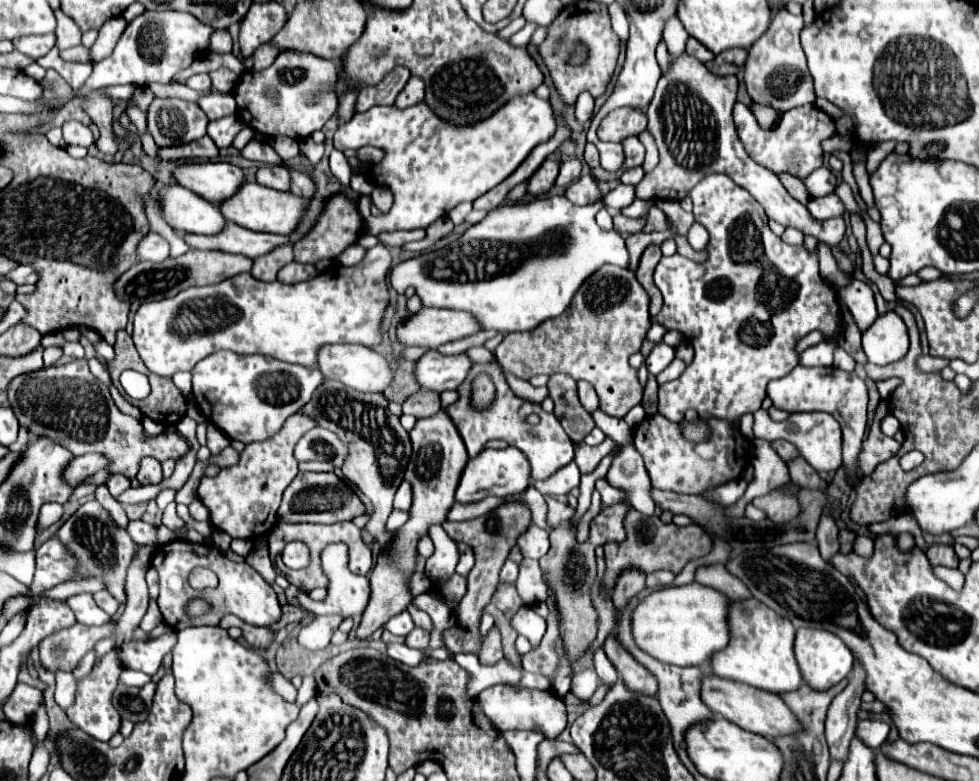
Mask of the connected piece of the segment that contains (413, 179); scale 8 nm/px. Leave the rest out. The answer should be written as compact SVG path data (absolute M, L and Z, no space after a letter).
M535 93L513 97L511 101L507 101L507 105L499 107L491 117L477 121L475 125L451 125L449 121L443 121L425 101L421 101L419 105L411 105L407 109L399 109L395 105L379 105L371 107L365 113L355 113L349 123L341 125L341 129L335 131L335 149L359 149L363 145L371 145L383 149L385 153L383 161L371 167L369 179L375 185L387 187L393 193L395 201L391 211L386 215L374 218L370 215L365 219L366 233L377 237L381 232L389 233L399 229L427 229L431 223L435 223L439 217L445 217L459 203L475 201L477 197L505 181L531 153L531 149L547 141L553 135L553 131L553 109L549 101L537 97Z

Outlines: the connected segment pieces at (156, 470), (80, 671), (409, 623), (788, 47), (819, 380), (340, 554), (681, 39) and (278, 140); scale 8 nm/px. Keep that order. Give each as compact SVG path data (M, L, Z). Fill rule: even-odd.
M145 457L141 461L141 469L137 473L137 481L141 485L151 485L151 483L159 483L161 481L161 463L151 459L151 457Z
M91 651L91 653L77 665L77 669L73 671L73 675L75 675L77 681L81 681L83 677L87 677L87 673L91 673L91 669L93 669L93 661L95 661L95 653Z
M403 611L403 613L395 615L393 619L389 619L389 621L385 623L385 629L387 629L387 631L391 631L393 635L407 637L407 635L415 629L415 623L413 623L413 619L411 619L409 611Z
M779 9L767 33L759 37L755 45L749 49L745 77L743 77L747 85L747 93L753 99L753 103L773 107L779 113L779 117L793 107L815 101L813 79L809 75L807 59L799 43L801 29L803 29L803 17L795 17L787 9Z
M799 365L783 379L769 381L767 395L771 397L777 409L783 409L787 413L825 411L825 413L831 413L839 421L843 429L843 469L847 475L847 485L851 489L857 489L859 481L863 481L857 467L859 467L859 453L863 449L863 437L865 437L865 427L867 427L867 387L865 383L855 373L847 373L837 367L805 369L803 365Z
M335 543L321 553L321 561L327 569L329 585L327 597L323 601L302 601L301 605L315 615L333 615L353 617L363 613L365 599L369 599L369 581L361 575L353 575L347 569L347 545Z
M671 17L667 21L665 33L663 33L663 41L667 43L667 49L669 49L669 67L675 59L679 59L685 53L687 39L689 39L689 35L687 35L685 27L681 25L681 21L677 17Z
M275 137L269 141L273 145L273 149L281 155L281 159L293 159L299 155L299 141L297 139L289 139L289 137Z

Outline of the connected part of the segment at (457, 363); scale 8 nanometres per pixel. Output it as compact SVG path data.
M431 349L417 361L415 377L421 387L441 393L447 389L457 389L467 379L471 367L473 361L465 353L445 357L439 355L439 351Z

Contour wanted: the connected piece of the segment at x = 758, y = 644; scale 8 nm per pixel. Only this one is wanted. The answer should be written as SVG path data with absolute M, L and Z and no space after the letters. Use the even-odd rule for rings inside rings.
M757 599L731 601L729 629L731 629L729 645L715 653L715 657L711 659L711 669L715 675L745 685L753 685L771 693L795 691L799 689L799 685L803 685L803 675L793 655L795 627L791 625L789 619L779 617L777 613L773 613L773 609L759 603Z

